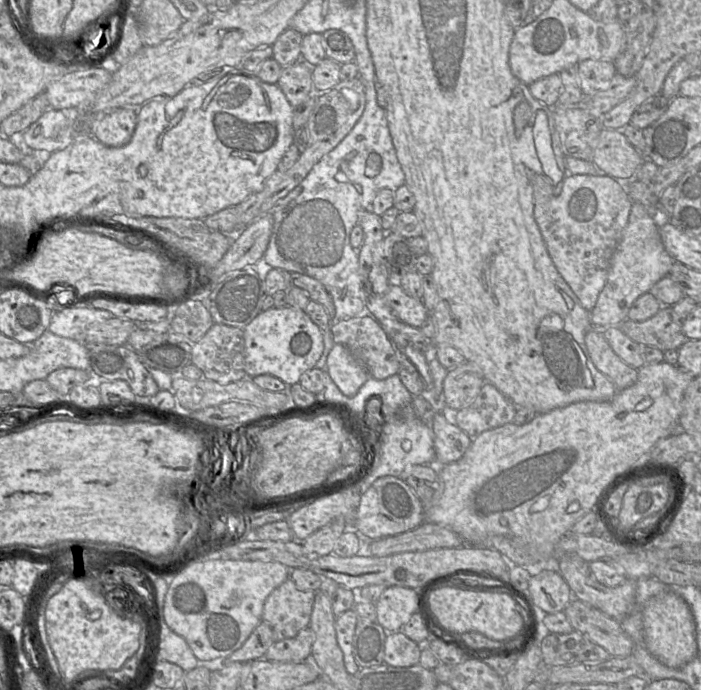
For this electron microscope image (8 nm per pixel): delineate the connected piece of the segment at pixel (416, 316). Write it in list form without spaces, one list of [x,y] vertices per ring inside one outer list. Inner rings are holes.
[[[391,285],[387,292],[387,300],[396,317],[415,328],[420,328],[429,314],[423,301],[408,295],[401,286]]]

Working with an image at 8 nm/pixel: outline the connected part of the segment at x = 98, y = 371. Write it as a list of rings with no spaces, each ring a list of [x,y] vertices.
[[[86,344],[90,373],[97,382],[124,380],[135,396],[152,397],[160,389],[136,351],[128,345]]]

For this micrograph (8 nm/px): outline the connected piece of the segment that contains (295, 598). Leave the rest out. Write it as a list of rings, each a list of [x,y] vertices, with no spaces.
[[[290,578],[270,593],[262,620],[272,628],[275,641],[294,637],[309,626],[315,593],[299,590]]]

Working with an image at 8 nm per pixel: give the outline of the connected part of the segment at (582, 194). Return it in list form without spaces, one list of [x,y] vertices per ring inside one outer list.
[[[535,174],[530,181],[534,219],[548,254],[582,307],[590,312],[606,283],[610,259],[627,226],[633,202],[624,184],[608,175],[566,174],[557,196],[548,176]]]

